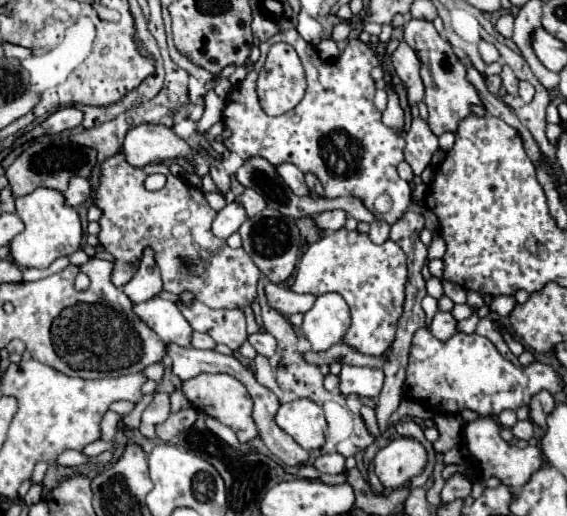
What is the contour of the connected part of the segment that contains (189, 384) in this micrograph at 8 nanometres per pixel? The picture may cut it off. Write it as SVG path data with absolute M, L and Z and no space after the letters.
M199 374L191 380L185 380L181 390L197 410L217 418L221 424L235 430L241 444L247 444L259 436L257 426L251 416L253 414L253 400L251 400L249 392L245 390L245 386L237 378L227 376L227 374Z

